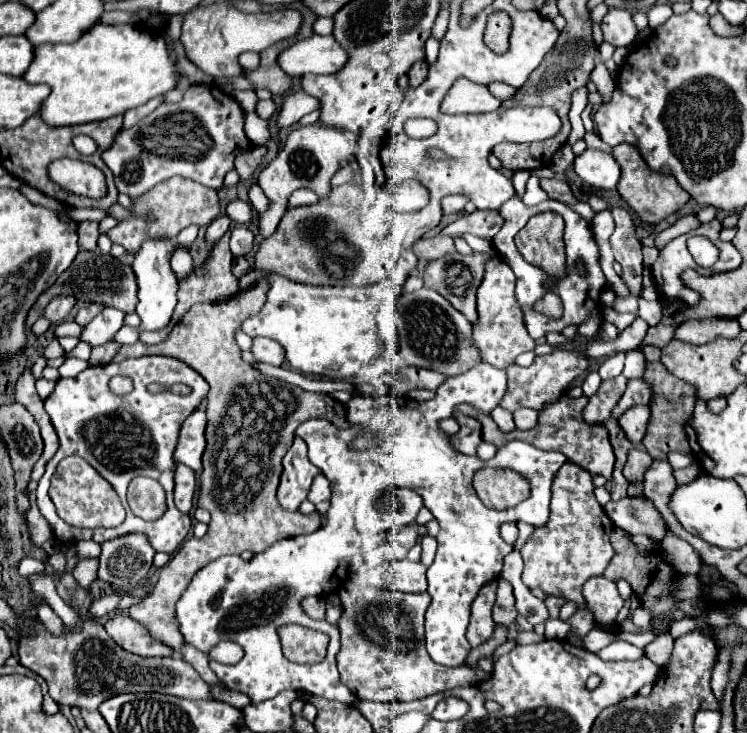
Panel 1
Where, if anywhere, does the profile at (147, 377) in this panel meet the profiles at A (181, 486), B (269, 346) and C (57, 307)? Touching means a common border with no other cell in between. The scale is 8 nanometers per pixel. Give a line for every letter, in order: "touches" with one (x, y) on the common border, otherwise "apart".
A: touches (172, 493)
B: apart
C: apart

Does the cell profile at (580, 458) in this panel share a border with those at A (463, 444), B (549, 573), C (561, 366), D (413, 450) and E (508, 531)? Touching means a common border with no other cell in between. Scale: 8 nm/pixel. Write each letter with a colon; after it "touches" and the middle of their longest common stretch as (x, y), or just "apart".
A: touches (478, 420)
B: touches (580, 467)
C: touches (553, 402)
D: touches (535, 447)
E: apart

